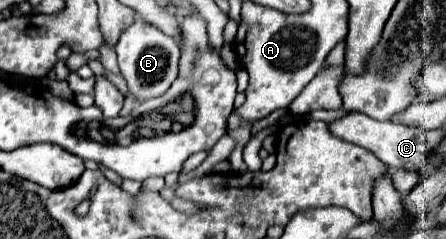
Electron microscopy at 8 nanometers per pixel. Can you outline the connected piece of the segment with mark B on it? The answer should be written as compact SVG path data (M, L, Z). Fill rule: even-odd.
M135 21L131 27L127 27L119 37L115 51L119 57L119 71L125 77L131 95L141 101L163 95L179 73L179 45L173 37L145 21Z

